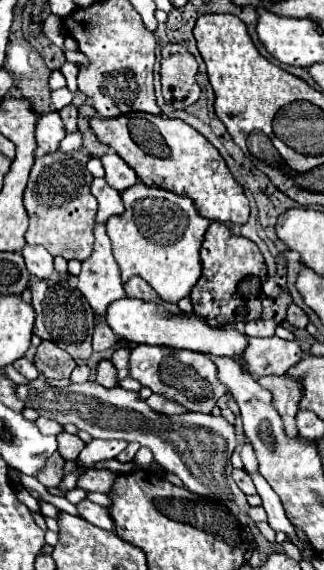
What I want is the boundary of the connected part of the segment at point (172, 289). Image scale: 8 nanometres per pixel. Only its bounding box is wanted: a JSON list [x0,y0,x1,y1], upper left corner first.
[107,182,211,304]

